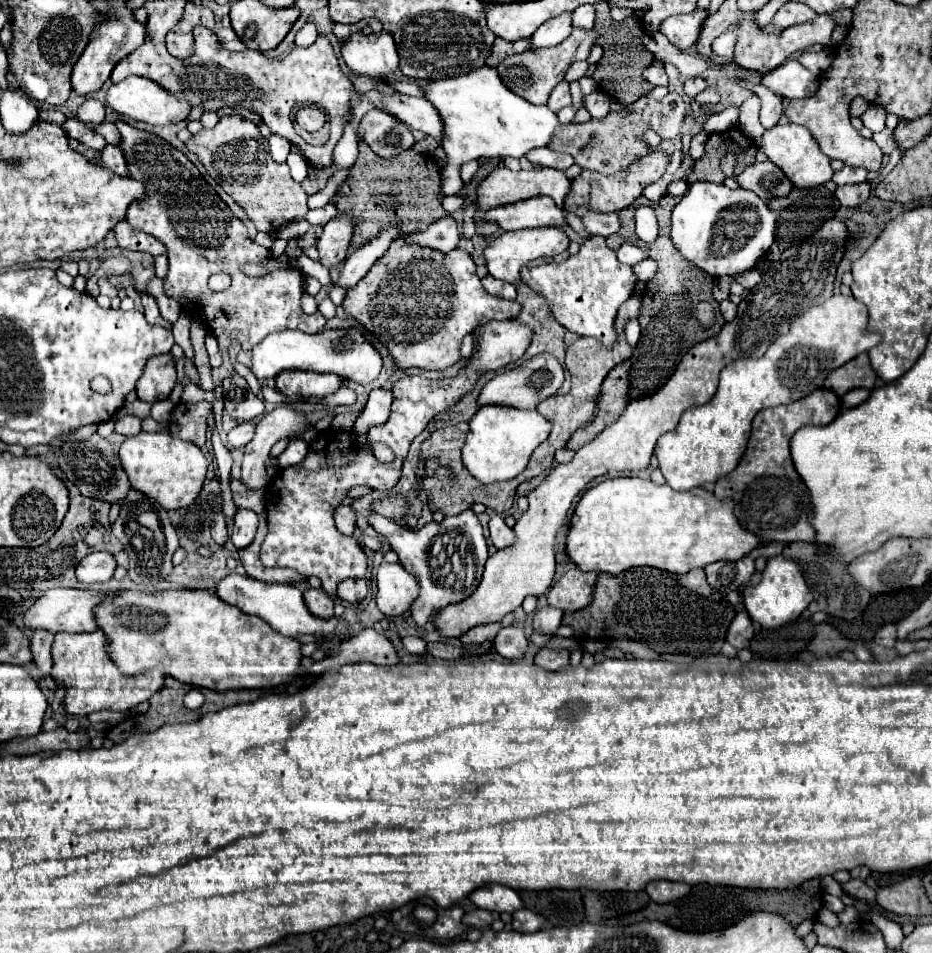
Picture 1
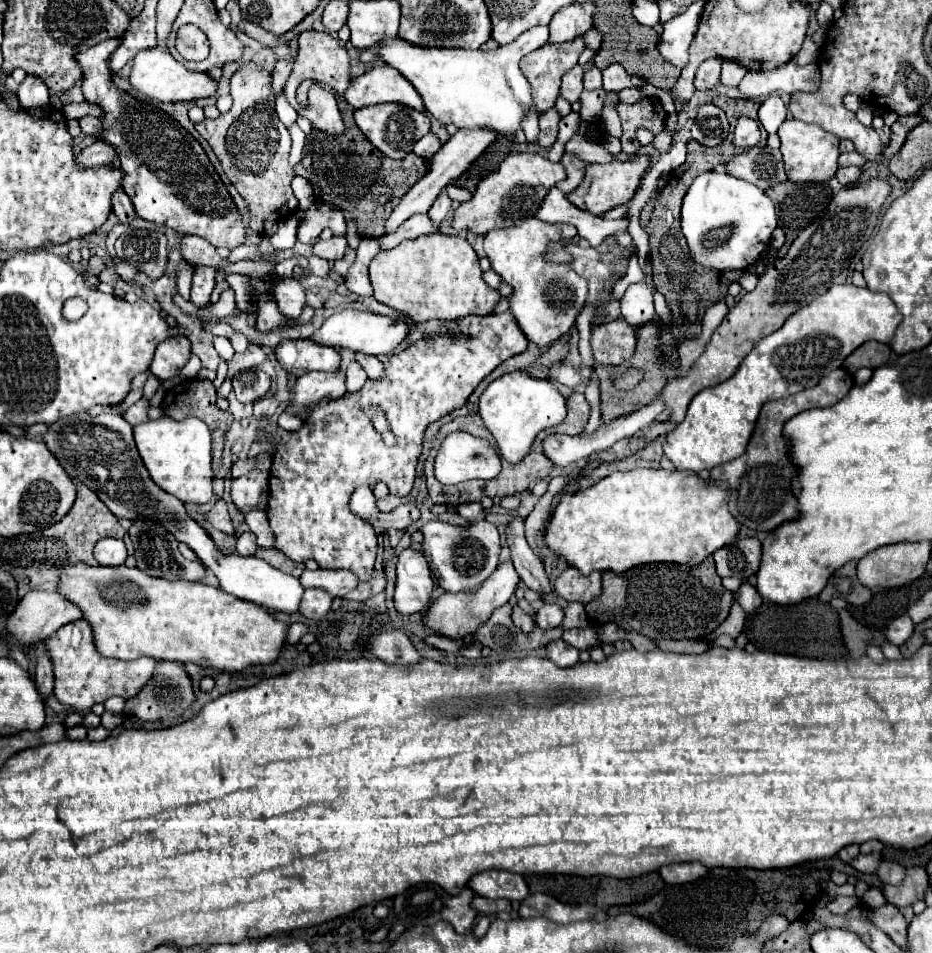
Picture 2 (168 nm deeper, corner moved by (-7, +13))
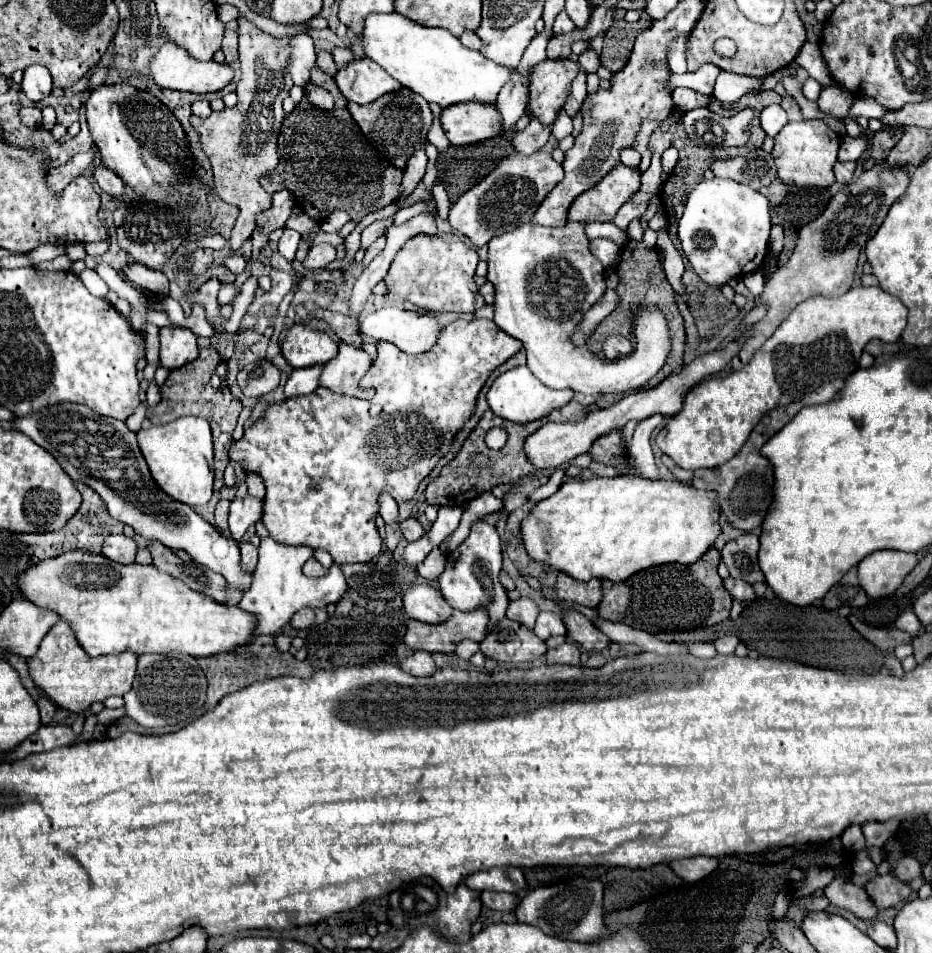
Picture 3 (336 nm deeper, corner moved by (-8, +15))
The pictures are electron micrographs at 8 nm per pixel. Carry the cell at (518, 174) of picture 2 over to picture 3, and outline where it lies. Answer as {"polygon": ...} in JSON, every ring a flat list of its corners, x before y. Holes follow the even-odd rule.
{"polygon":[[520,152,510,154,500,166,490,172,480,184,462,194,450,208,450,226,468,236,474,246,484,246,490,238,510,232,532,220,538,206,550,194,550,190,564,178,564,168,546,152,534,152,524,156]]}

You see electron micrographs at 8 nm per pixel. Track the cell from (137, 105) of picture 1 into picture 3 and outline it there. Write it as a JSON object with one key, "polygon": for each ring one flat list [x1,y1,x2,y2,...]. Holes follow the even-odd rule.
{"polygon":[[164,42,160,46,160,50,152,56,150,60,150,74,156,80,156,84,160,88,170,88,170,90,182,90,182,92,194,92,194,94,208,94,208,92,218,92,222,90,232,78,234,78,234,70,226,64,218,64,214,60,208,62,198,62,194,58,190,58,184,48,172,44,172,42]]}

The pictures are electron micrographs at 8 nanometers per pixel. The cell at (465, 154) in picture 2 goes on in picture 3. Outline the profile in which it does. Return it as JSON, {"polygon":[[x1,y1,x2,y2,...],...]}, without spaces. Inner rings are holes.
{"polygon":[[514,70,510,84,506,84,500,90,496,110,500,114,500,126,502,130,514,128,514,124,524,116,524,100,528,96,528,86,522,84,522,76]]}

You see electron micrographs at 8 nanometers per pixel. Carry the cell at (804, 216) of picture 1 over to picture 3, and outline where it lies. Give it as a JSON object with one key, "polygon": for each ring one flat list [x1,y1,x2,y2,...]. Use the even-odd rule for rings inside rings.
{"polygon":[[776,178,768,188,762,188,760,192,770,200,772,224,784,226,784,232,786,232,784,248,778,258,780,258,780,264,786,264,794,250,798,228,818,218,820,212,824,212,830,200,830,190,828,188,794,188,794,186,786,186,782,180]]}

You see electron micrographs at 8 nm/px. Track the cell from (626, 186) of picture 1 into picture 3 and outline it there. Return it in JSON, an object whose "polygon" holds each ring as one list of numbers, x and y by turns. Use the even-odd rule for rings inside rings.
{"polygon":[[624,164,614,166,596,186,580,194,570,210,568,220,576,222,612,222,622,204,640,190,640,172]]}

